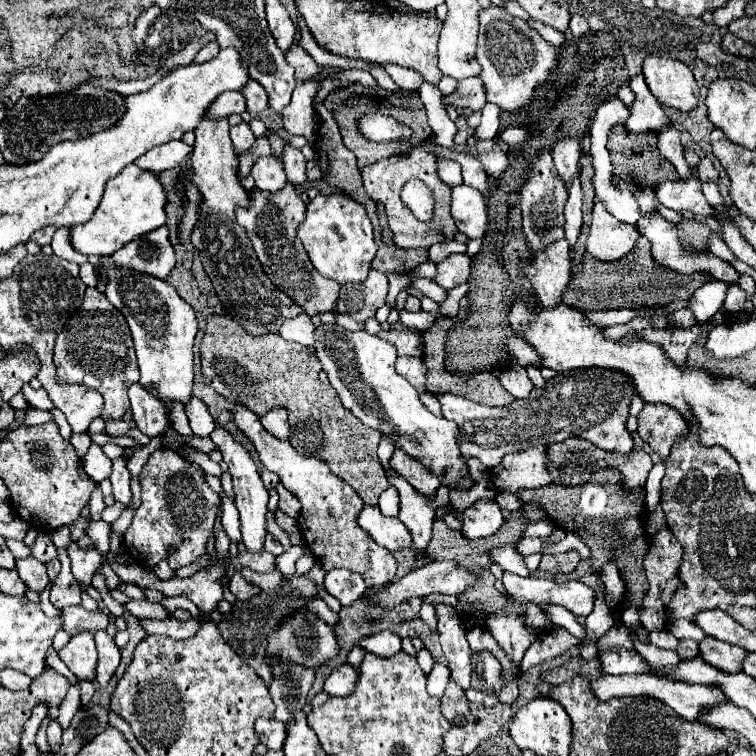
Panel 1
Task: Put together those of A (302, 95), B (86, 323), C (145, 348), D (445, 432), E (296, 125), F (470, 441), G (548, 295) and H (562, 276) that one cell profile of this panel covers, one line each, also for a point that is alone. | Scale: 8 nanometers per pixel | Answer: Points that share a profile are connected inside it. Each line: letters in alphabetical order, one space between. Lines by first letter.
A E
B
C
D
F
G H

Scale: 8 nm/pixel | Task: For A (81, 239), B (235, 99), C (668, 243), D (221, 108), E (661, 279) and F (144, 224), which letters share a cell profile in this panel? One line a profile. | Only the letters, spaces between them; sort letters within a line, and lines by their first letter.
A F
B D
C
E

